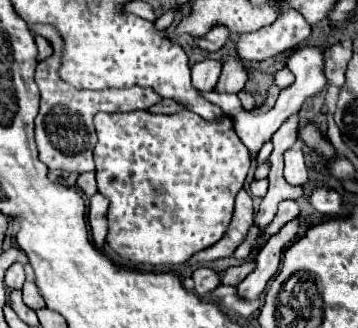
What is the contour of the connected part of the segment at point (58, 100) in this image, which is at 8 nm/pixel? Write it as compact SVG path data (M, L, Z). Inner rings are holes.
M32 26L34 34L44 36L54 46L54 54L38 64L36 68L36 84L40 88L40 112L36 116L36 144L40 152L40 160L48 166L48 170L66 170L66 172L92 172L94 160L92 150L98 142L94 132L94 114L98 112L134 112L134 110L148 110L156 102L160 102L150 88L120 88L120 90L76 90L74 86L66 84L58 76L58 64L62 56L62 40L54 26Z

